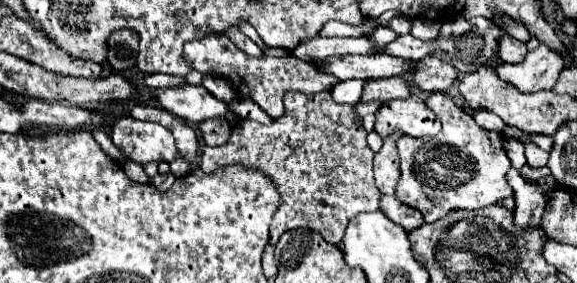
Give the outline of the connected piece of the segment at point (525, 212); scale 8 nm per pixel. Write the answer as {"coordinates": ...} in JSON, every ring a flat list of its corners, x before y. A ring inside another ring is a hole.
{"coordinates":[[516,168,508,170,506,176,508,184,514,190,514,198,516,198,516,208,514,208,514,224,518,228,538,228,540,226,540,216,544,212,544,204,546,204,546,196,544,190,536,184,528,184,520,178]]}

